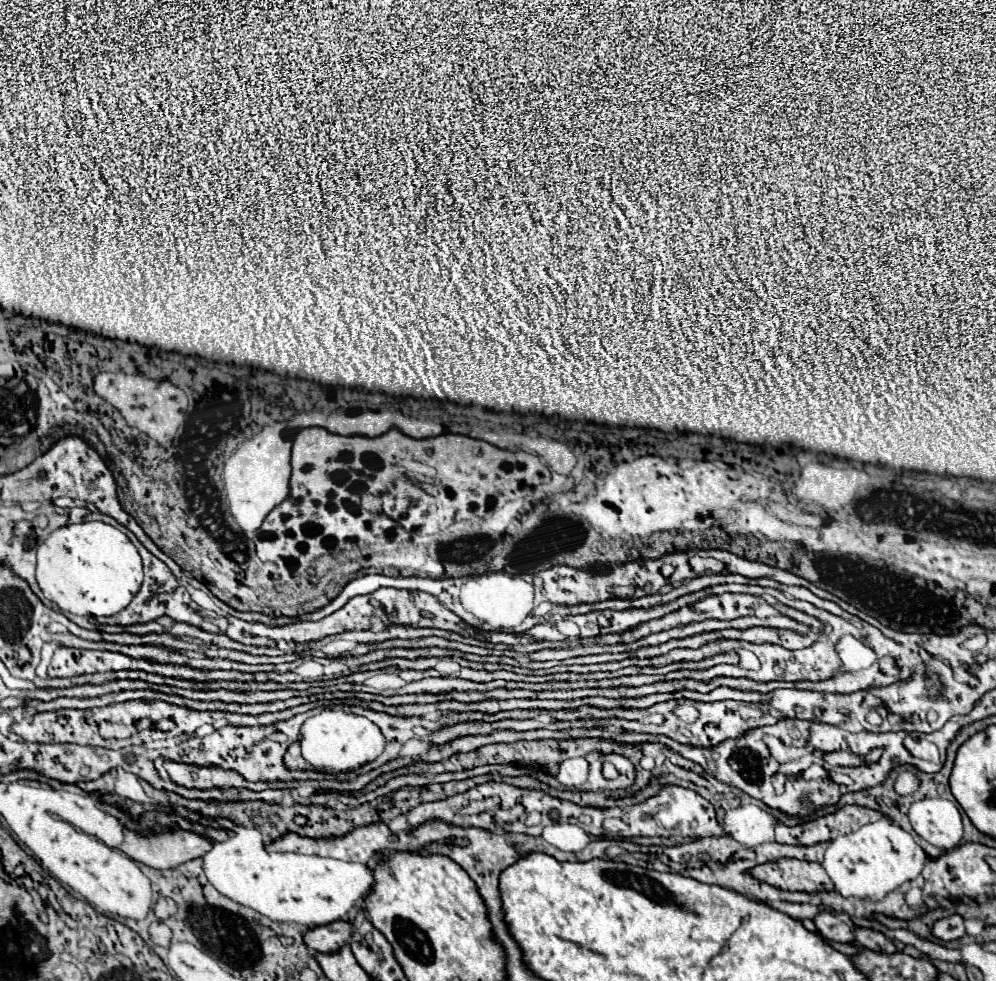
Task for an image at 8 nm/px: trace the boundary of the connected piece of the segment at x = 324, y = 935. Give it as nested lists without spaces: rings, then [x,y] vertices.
[[[339,920],[335,924],[327,924],[327,926],[319,926],[319,928],[309,930],[305,936],[305,944],[321,954],[335,954],[345,944],[349,944],[351,932],[353,932],[351,922]]]

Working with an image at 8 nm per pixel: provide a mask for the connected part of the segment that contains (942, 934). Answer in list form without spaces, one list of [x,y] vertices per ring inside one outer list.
[[[949,916],[949,918],[943,918],[943,920],[937,920],[935,926],[933,926],[933,936],[943,940],[943,942],[951,942],[951,940],[957,940],[957,938],[963,938],[967,932],[965,932],[965,926],[963,926],[963,918],[961,916]]]

